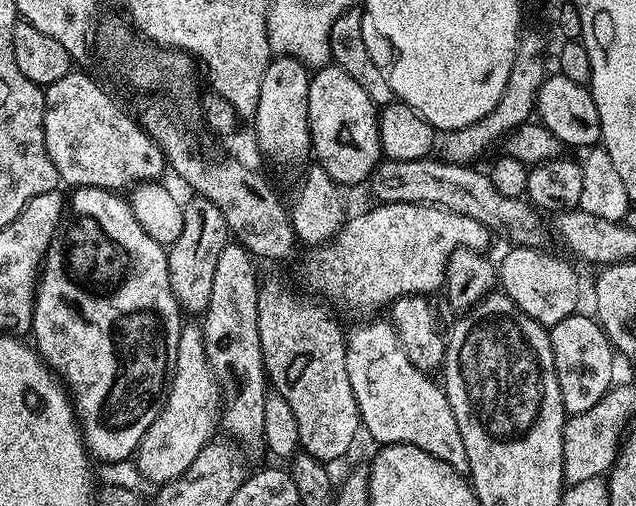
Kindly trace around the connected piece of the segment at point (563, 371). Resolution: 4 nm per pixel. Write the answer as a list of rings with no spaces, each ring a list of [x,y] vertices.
[[[582,313],[569,314],[567,318],[560,320],[560,324],[549,327],[556,380],[560,380],[560,396],[567,415],[588,412],[592,404],[596,404],[612,389],[615,381],[616,351],[610,345],[610,339],[603,332],[601,324],[589,313]]]

